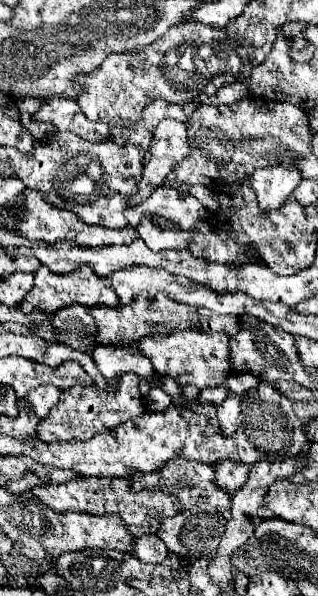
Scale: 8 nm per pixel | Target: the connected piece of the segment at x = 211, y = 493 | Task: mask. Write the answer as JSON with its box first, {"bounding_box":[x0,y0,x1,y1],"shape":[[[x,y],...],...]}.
{"bounding_box":[131,459,231,509],"shape":[[[173,459],[165,467],[153,471],[153,473],[135,473],[131,477],[131,487],[133,487],[133,492],[140,492],[143,489],[153,489],[155,491],[163,491],[163,493],[171,493],[171,495],[179,497],[179,501],[181,501],[181,505],[185,509],[189,509],[191,505],[201,503],[201,501],[213,503],[213,505],[219,505],[219,507],[231,507],[231,495],[217,487],[213,467],[211,465],[201,465],[197,461]]]}

